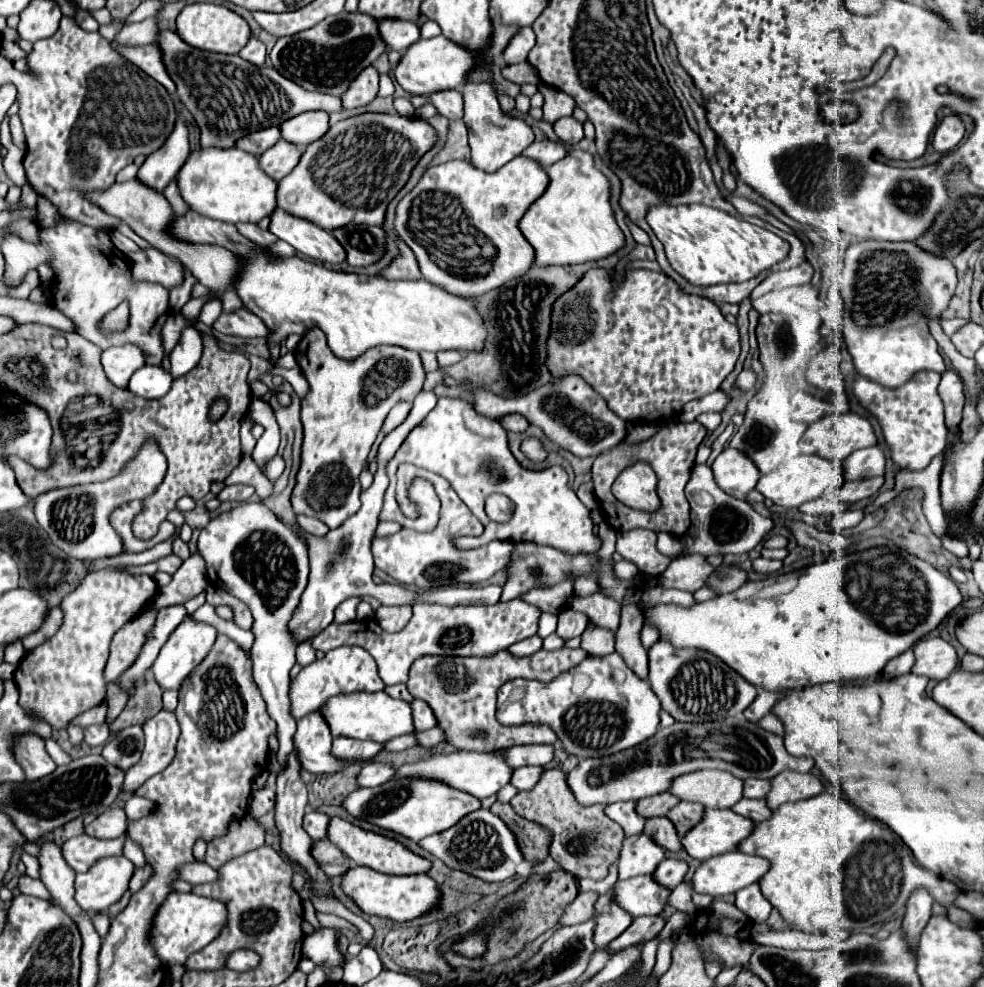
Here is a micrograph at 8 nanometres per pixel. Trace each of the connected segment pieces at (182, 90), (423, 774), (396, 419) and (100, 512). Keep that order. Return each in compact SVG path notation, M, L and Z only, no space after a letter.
M174 30L158 32L158 48L162 48L164 66L168 66L180 102L190 110L200 128L202 148L232 148L242 136L270 126L280 126L308 110L342 110L340 98L336 96L308 92L284 78L272 66L254 66L240 56L198 50L186 44Z
M458 750L458 752L448 752L442 756L434 756L428 760L420 760L414 764L404 764L398 770L400 776L420 776L420 778L436 778L442 780L458 790L464 790L476 798L486 798L496 794L502 786L506 786L512 778L514 768L506 764L502 752L468 752L468 750Z
M408 402L396 404L396 408L392 408L392 410L390 410L390 414L386 416L386 422L384 422L384 426L382 426L382 432L384 432L384 434L388 434L388 432L392 432L394 428L398 428L398 426L406 420L406 416L408 416L410 408L412 408L412 404L408 404Z
M146 440L140 452L124 464L120 474L102 484L80 484L72 488L56 488L36 498L34 514L38 524L50 534L52 544L78 560L112 558L124 552L120 534L110 524L110 514L122 504L144 500L152 495L165 477L167 460L154 440Z

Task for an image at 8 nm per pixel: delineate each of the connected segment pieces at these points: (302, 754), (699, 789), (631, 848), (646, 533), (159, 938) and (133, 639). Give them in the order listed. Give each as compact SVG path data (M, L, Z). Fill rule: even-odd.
M318 710L298 720L294 748L300 768L310 774L330 774L344 768L344 764L330 754L332 736Z
M700 770L678 776L670 792L680 800L698 802L706 808L732 808L744 794L744 782L724 770Z
M644 832L628 836L622 844L622 854L618 860L618 880L652 874L664 856L666 850L658 848L658 844Z
M650 530L618 532L616 552L620 552L624 560L634 562L634 564L638 566L638 572L640 572L642 576L660 576L660 574L668 568L668 564L670 564L670 558L668 558L668 556L662 556L662 554L656 550L656 534L650 532Z
M172 892L168 900L160 906L152 926L152 944L156 948L158 958L164 962L164 966L184 964L190 954L208 946L222 932L226 920L228 920L228 910L224 902L196 896L192 892L190 894Z
M142 612L136 620L130 620L124 628L116 632L110 644L110 658L104 668L106 684L112 684L130 664L134 664L144 640L146 632L154 626L156 612Z

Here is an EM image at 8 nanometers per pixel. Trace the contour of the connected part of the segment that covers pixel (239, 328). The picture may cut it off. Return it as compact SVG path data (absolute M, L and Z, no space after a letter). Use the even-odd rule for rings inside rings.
M238 310L234 314L220 314L220 318L212 324L214 330L222 334L242 336L242 338L266 338L268 326L258 320L256 314L250 310Z

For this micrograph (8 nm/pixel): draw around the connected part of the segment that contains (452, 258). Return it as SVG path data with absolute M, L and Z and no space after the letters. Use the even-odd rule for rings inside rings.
M518 156L510 160L506 166L502 166L498 172L484 172L474 168L470 162L452 160L440 166L430 166L416 188L402 198L402 202L396 208L396 230L402 236L402 240L412 248L416 254L418 266L422 276L444 288L446 292L452 292L456 296L478 296L492 288L502 286L504 282L518 278L530 270L534 264L534 250L524 238L524 234L518 228L520 218L526 214L530 204L534 204L544 190L548 188L548 174L546 170L532 158ZM476 238L480 238L480 252L472 252L476 246Z

